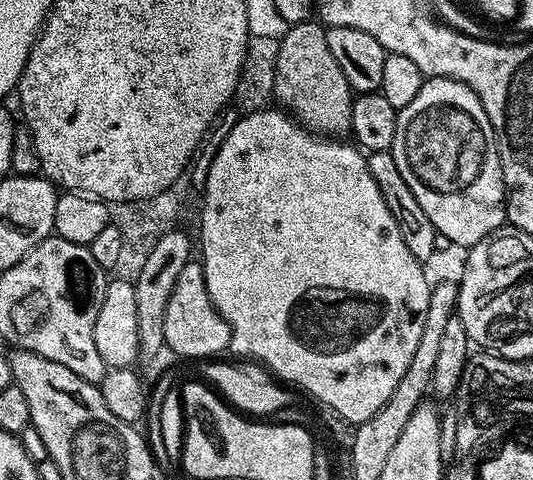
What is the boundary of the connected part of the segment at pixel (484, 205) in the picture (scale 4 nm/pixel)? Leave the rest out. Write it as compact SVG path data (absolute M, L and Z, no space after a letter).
M430 77L425 80L422 91L414 95L414 100L398 110L396 118L398 127L394 127L390 152L394 155L394 163L398 163L402 179L406 179L410 191L414 191L414 199L418 199L422 211L426 211L436 232L446 235L453 246L471 247L501 228L506 221L506 194L500 152L496 146L496 132L478 95L461 81Z

